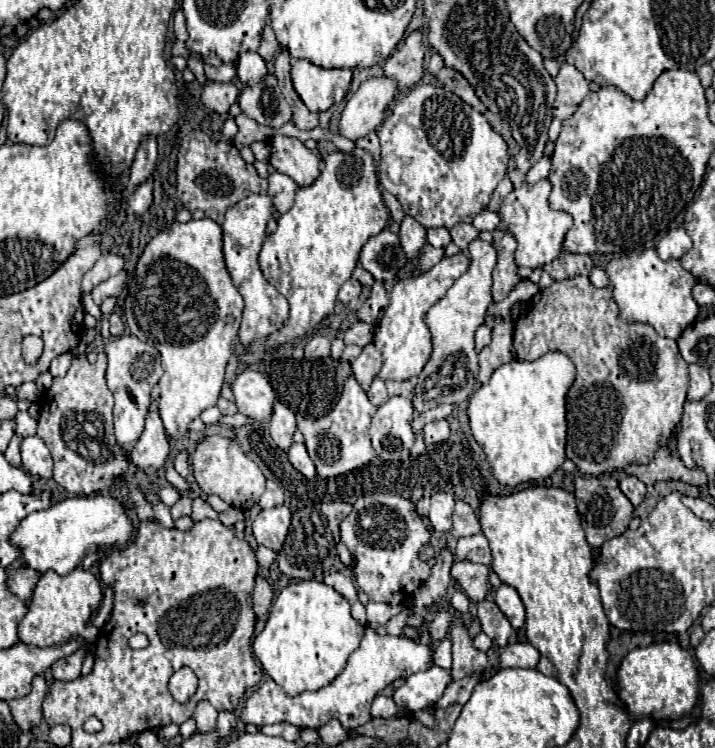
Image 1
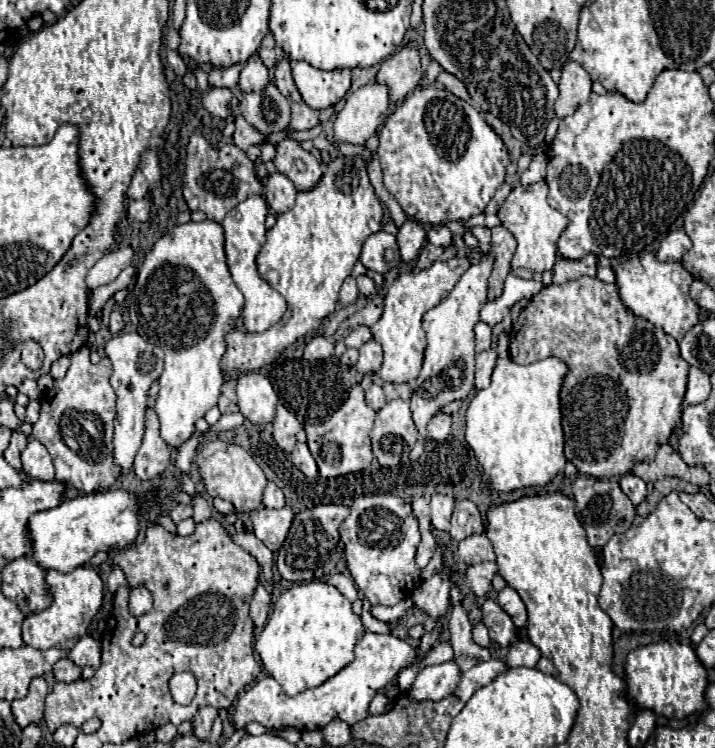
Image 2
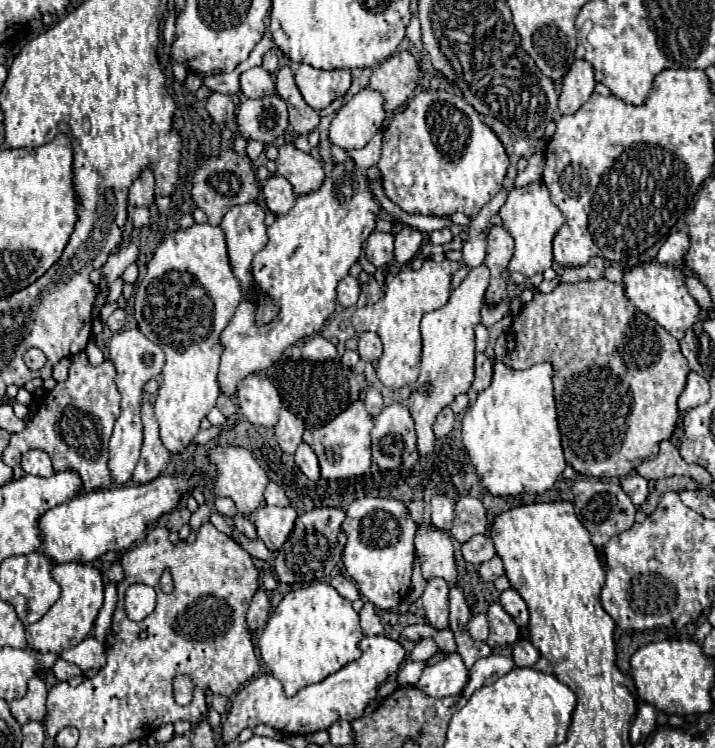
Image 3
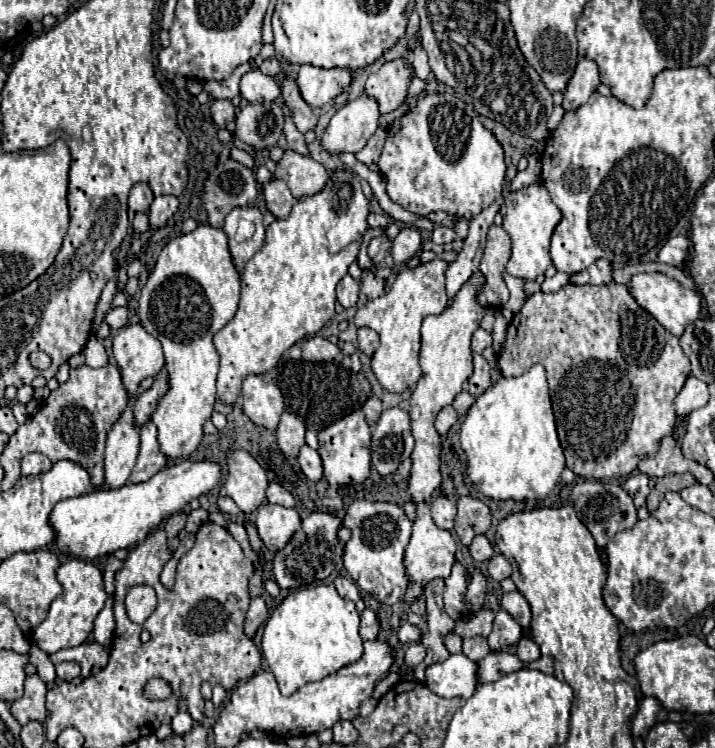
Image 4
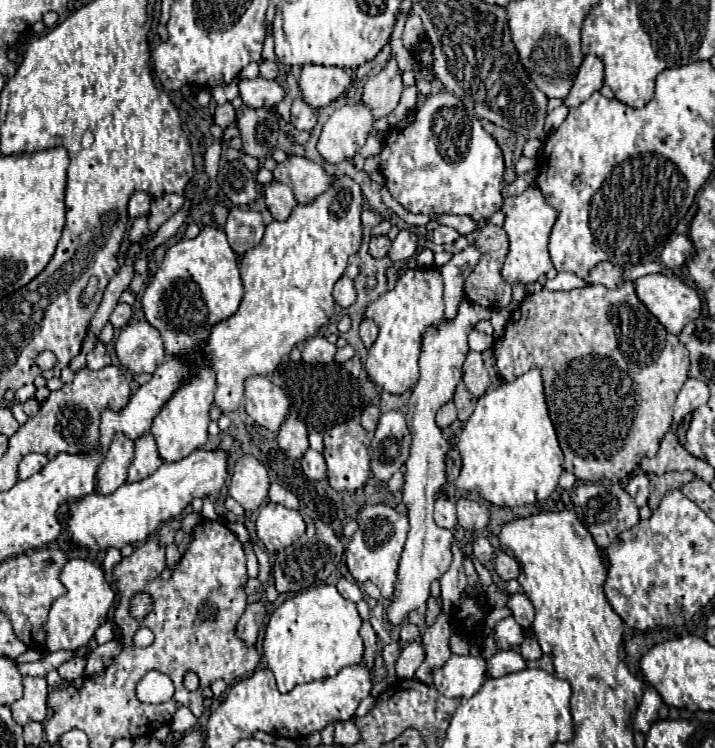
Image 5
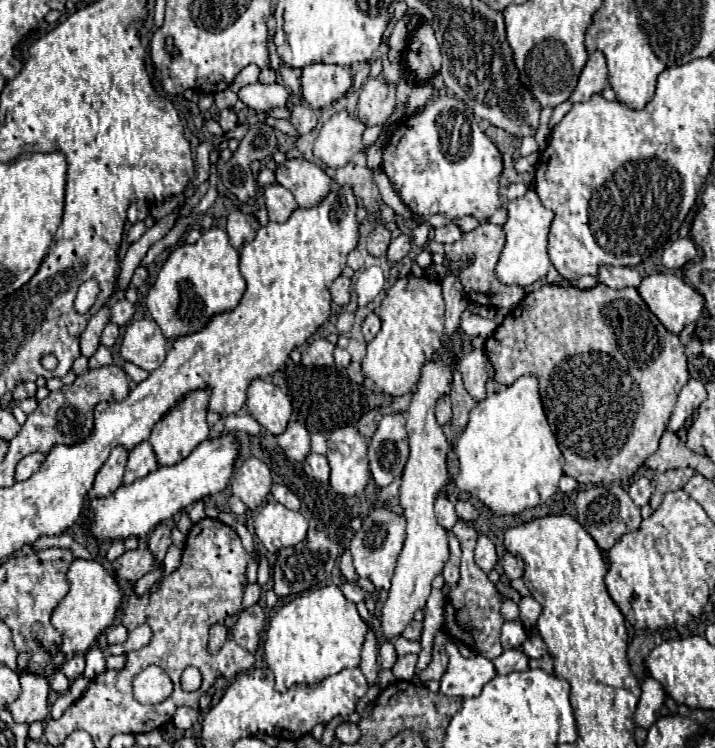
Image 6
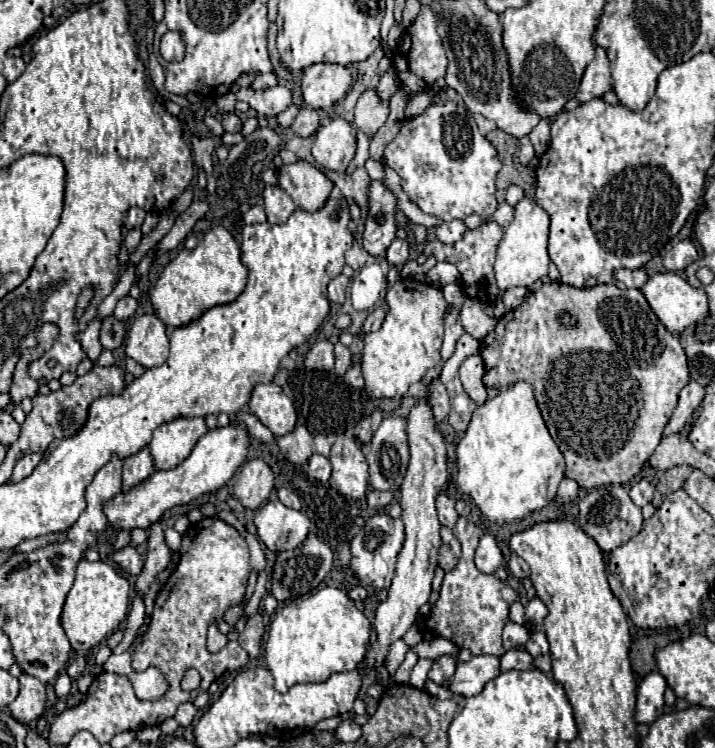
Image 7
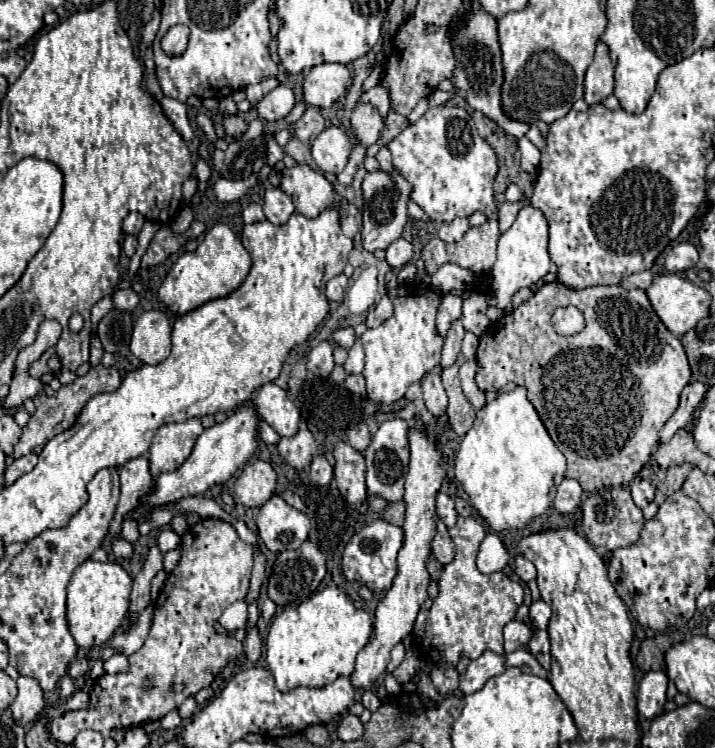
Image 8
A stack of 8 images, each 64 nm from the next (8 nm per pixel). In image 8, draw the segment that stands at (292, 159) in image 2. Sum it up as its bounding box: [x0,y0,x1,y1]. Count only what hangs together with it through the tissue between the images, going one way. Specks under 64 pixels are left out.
[280,164,334,218]

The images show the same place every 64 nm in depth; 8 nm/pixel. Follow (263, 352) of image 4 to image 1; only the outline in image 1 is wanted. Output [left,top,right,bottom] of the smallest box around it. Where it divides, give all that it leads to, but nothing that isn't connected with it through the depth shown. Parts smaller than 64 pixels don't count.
[238,148,390,366]

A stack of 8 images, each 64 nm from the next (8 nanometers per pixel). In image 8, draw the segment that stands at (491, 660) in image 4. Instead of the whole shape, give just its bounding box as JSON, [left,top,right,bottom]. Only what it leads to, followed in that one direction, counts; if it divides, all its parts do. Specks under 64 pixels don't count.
[506,650,548,678]

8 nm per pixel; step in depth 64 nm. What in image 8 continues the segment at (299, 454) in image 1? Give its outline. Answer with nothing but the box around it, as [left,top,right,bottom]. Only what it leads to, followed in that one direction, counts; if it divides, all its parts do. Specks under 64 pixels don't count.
[310,454,334,486]

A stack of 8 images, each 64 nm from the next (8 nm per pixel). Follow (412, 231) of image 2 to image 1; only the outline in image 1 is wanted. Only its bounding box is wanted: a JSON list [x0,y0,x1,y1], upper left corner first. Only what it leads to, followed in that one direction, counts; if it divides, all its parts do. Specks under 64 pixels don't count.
[400,216,426,258]

